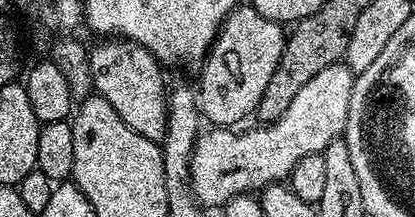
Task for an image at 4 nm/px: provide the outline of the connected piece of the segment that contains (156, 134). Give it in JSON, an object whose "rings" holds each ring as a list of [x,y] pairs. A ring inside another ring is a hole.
{"rings":[[[103,39],[100,45],[90,46],[94,92],[113,103],[113,111],[145,139],[162,142],[167,130],[168,86],[163,86],[161,62],[136,41]]]}

